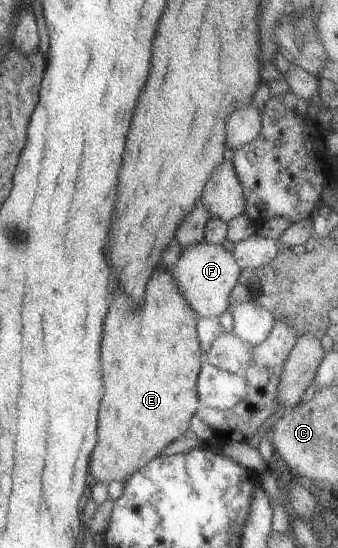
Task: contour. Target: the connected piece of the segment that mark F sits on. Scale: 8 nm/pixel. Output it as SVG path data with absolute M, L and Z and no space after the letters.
M205 241L182 249L178 262L170 271L178 294L182 294L182 300L199 319L218 317L229 310L229 294L241 272L230 252L221 245L212 245Z

